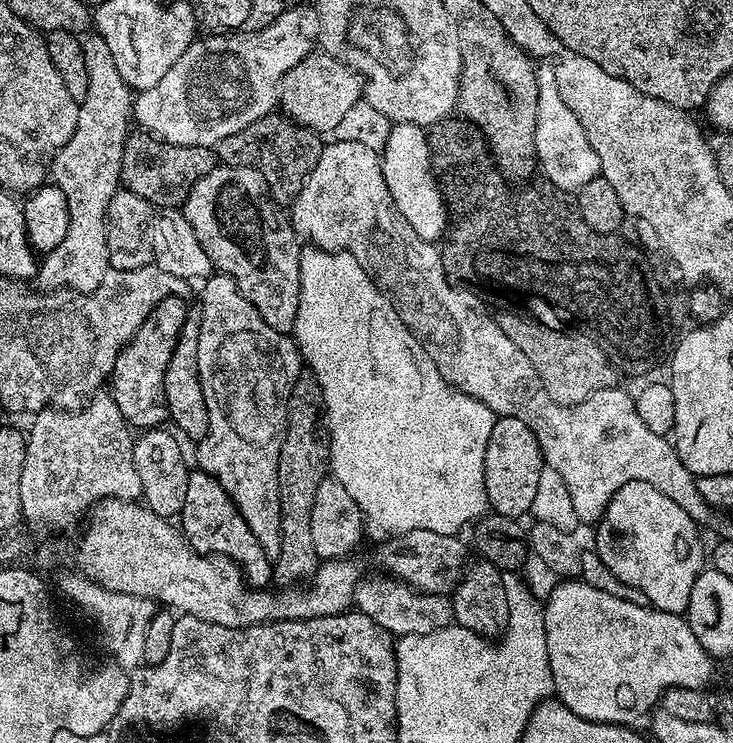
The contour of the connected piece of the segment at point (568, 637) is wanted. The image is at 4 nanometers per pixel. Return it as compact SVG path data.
M568 578L549 594L544 604L548 653L555 695L578 718L599 724L635 725L663 701L669 690L704 690L712 680L713 657L694 638L687 619L644 602L618 598L590 586L583 578Z

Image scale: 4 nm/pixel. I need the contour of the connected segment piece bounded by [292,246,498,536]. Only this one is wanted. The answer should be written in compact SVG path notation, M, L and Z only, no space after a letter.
M311 246L305 247L300 253L300 301L298 314L294 318L292 327L294 339L300 349L300 354L305 365L310 367L311 375L320 383L322 394L325 398L327 412L329 442L328 462L330 465L331 479L342 482L346 491L354 502L358 502L360 511L369 521L372 520L381 528L384 534L403 534L412 530L438 530L447 536L459 533L459 528L471 525L481 519L489 511L488 494L486 492L486 442L490 442L490 430L494 430L497 422L496 413L487 408L481 400L467 396L453 384L447 384L440 367L432 361L432 355L424 349L406 322L402 322L396 305L381 292L380 288L368 272L348 252L326 252Z

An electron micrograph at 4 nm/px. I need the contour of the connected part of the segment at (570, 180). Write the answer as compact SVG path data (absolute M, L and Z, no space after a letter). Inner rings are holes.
M544 66L537 71L538 114L536 115L536 156L544 159L546 178L553 189L561 188L573 194L579 192L586 182L600 175L600 159L594 154L594 146L590 146L590 138L586 138L586 130L582 122L562 102L562 94L558 94L558 82L554 82L552 69Z

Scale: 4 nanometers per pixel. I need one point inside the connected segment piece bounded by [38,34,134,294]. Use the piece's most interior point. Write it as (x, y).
(87, 169)

